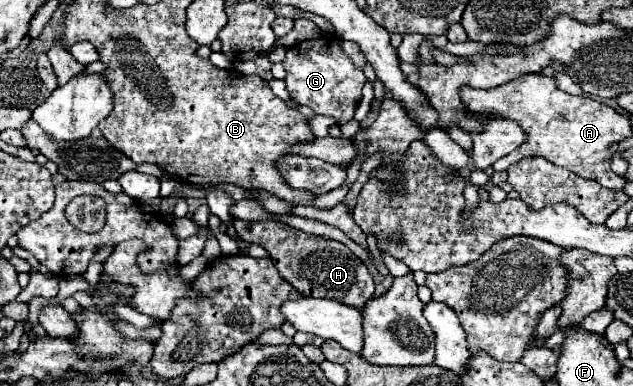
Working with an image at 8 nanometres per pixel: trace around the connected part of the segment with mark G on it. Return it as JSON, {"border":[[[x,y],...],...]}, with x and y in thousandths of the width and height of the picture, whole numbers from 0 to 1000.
{"border":[[[513,88],[494,104],[472,109],[453,130],[447,171],[453,181],[450,218],[466,264],[491,280],[498,295],[513,295],[532,311],[532,321],[558,306],[561,275],[570,254],[570,228],[580,212],[573,181],[561,176],[558,161],[542,140],[536,98]]]}

